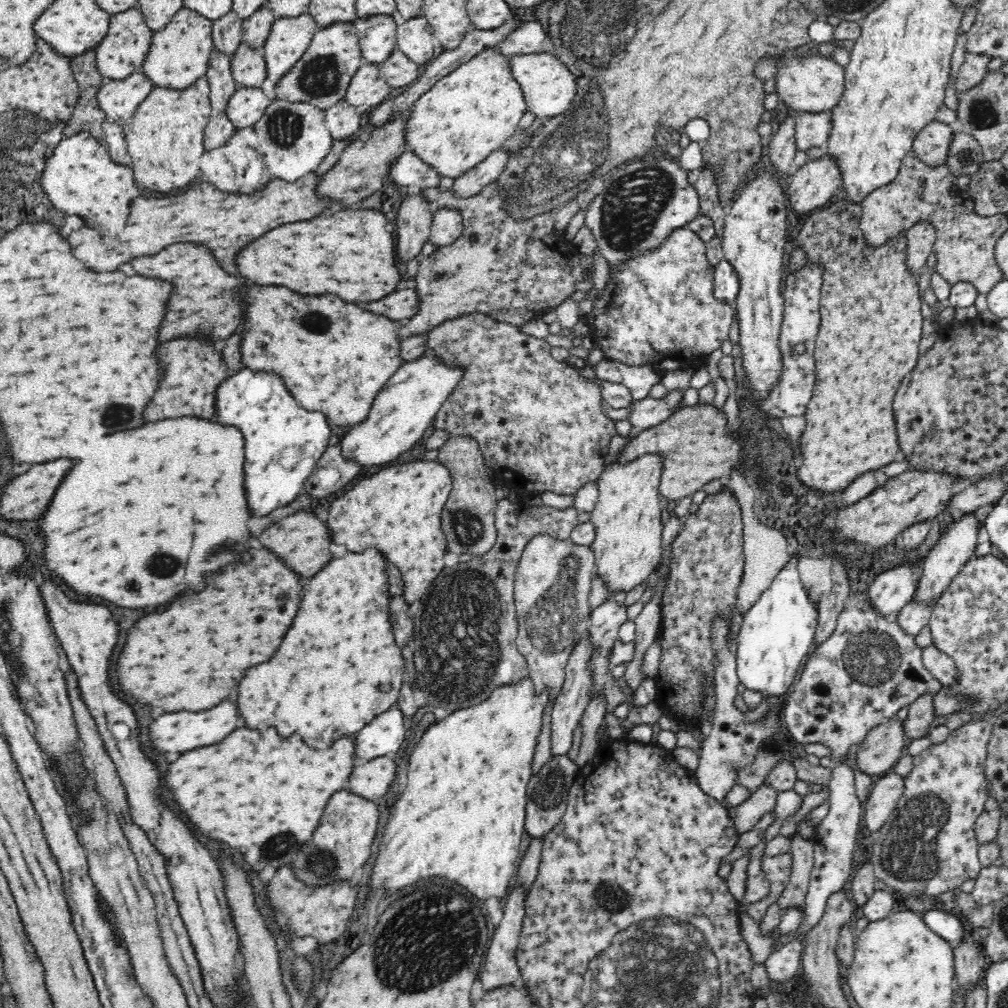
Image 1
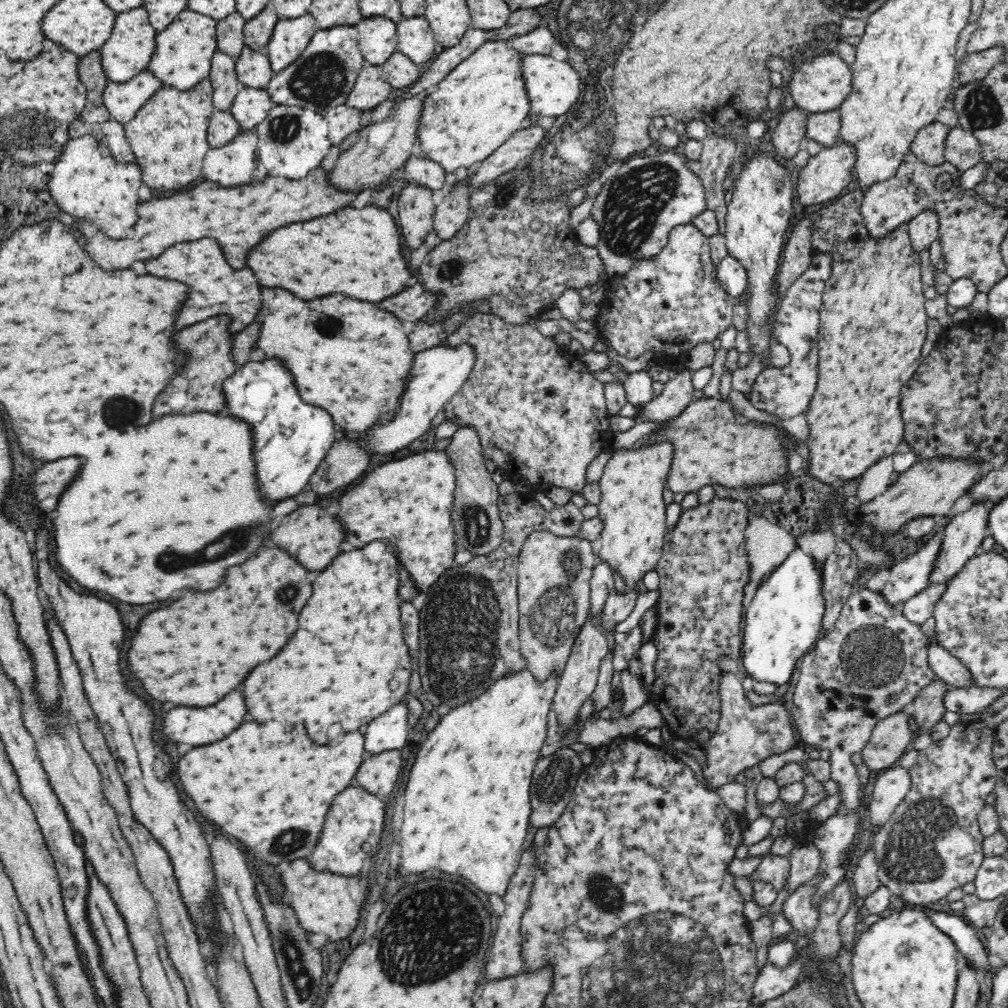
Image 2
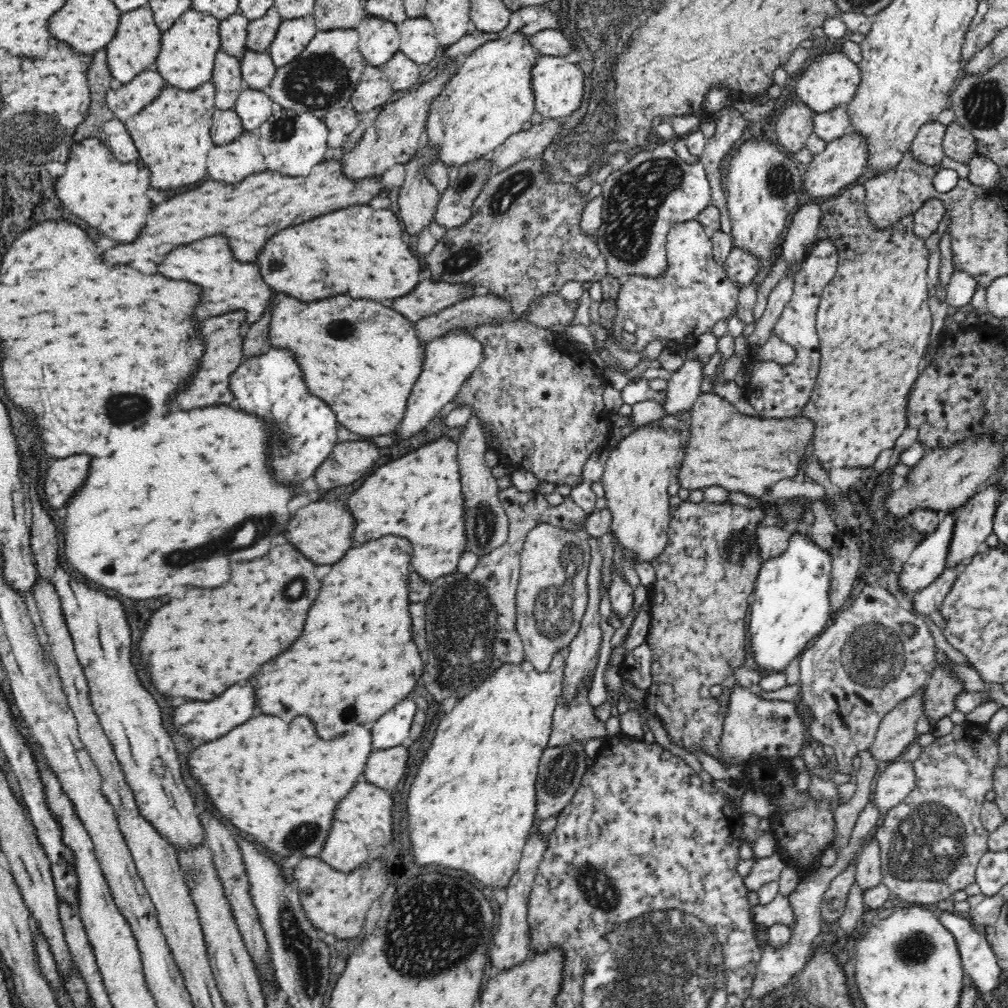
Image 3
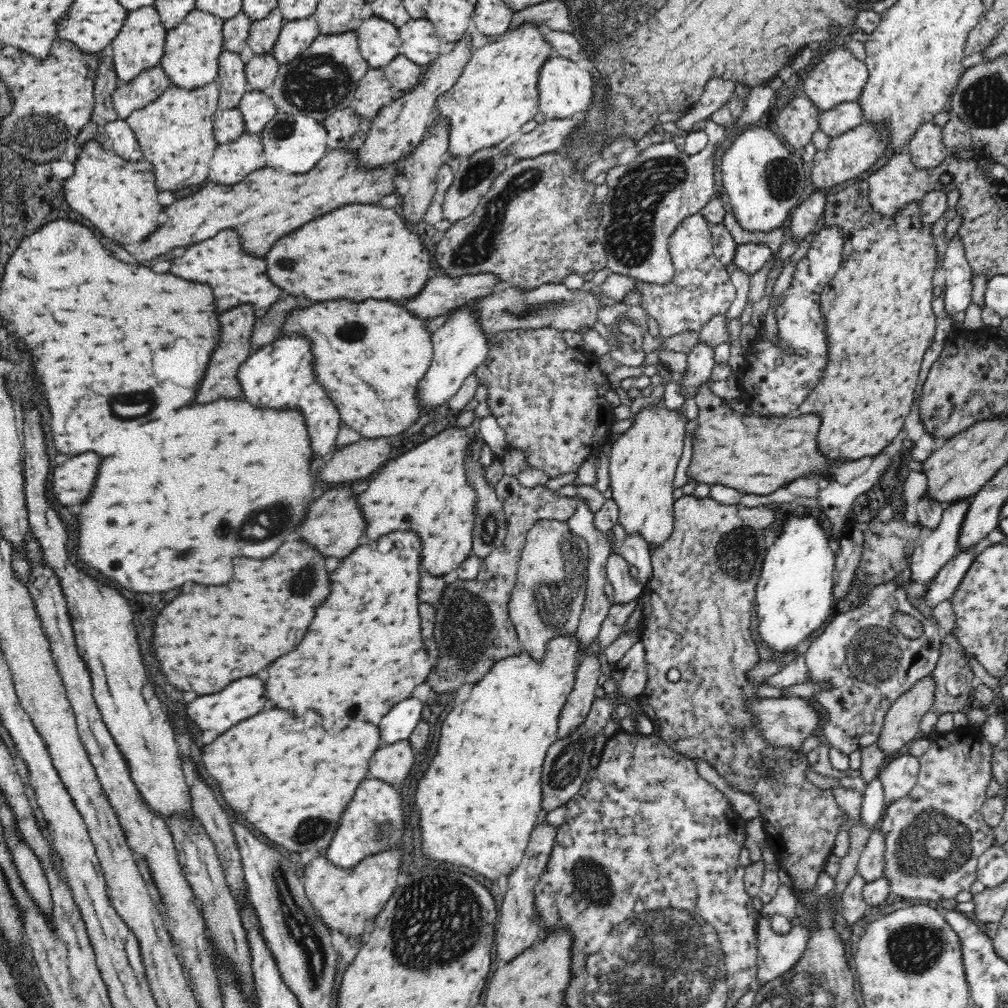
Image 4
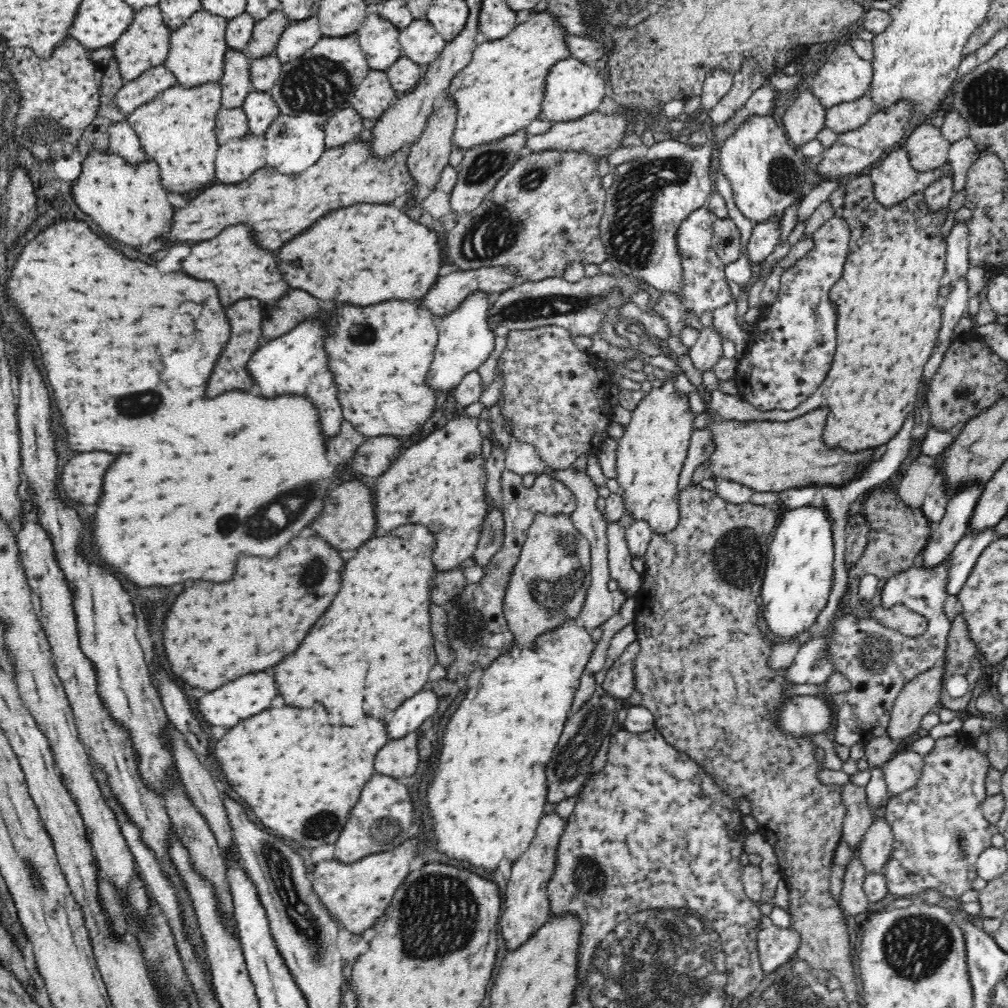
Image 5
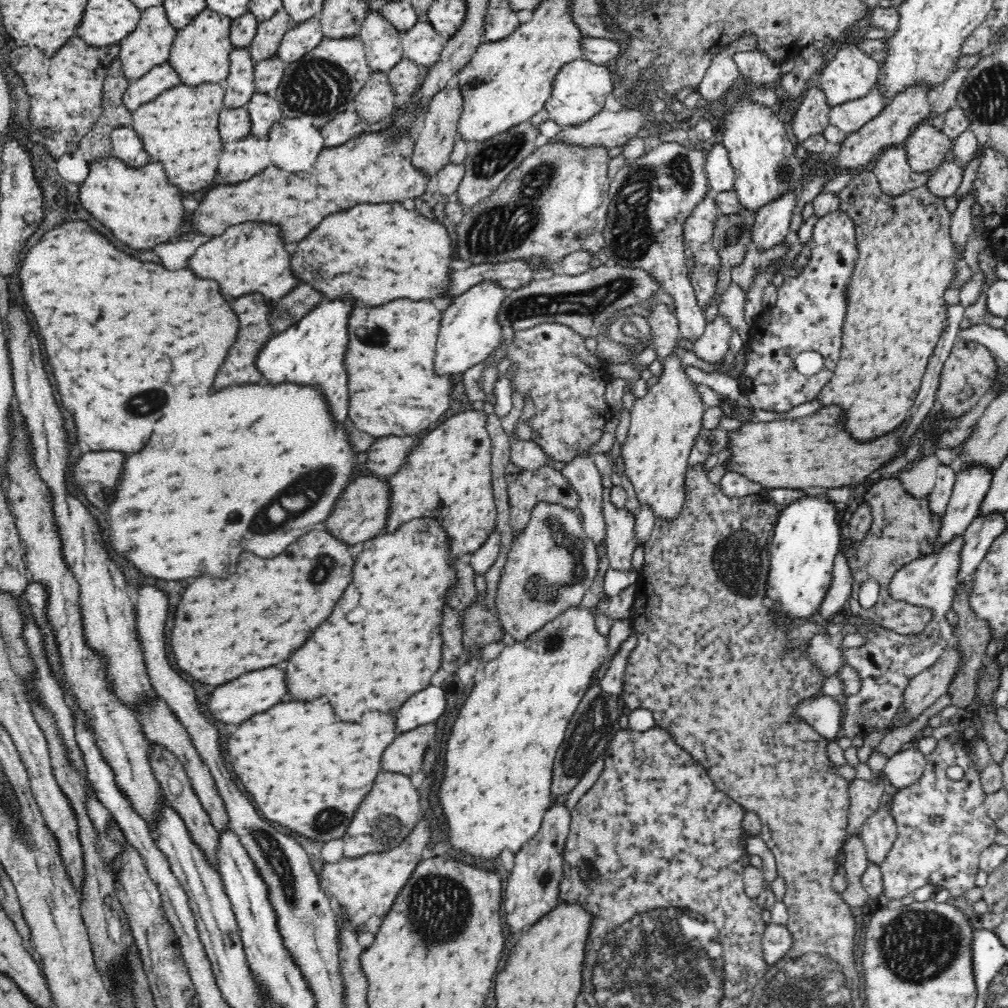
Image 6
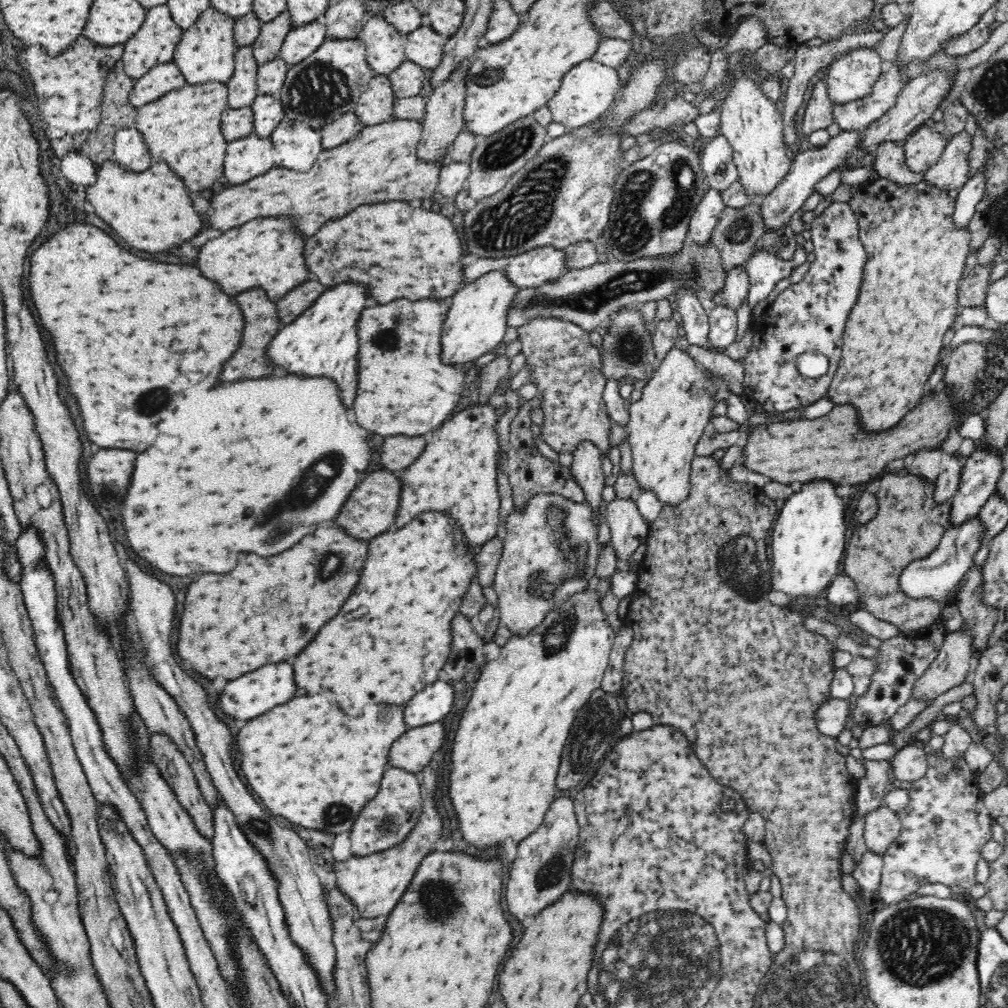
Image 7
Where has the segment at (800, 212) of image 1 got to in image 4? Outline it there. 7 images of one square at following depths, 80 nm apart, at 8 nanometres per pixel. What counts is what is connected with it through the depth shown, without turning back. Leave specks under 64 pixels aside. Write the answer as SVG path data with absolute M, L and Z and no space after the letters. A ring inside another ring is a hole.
M869 124L859 125L833 138L825 150L818 151L813 156L812 168L808 172L814 187L817 188L816 192L831 192L833 188L839 187L846 181L860 177L862 172L866 172L882 157L884 143L880 141L878 131Z

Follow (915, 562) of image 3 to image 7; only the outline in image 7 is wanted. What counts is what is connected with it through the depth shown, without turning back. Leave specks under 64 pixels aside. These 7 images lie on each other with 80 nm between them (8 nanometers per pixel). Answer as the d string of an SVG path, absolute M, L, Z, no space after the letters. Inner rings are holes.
M976 449L963 460L958 490L949 501L948 530L950 527L962 526L968 519L977 516L993 495L1000 472L1002 472L1001 456L986 449Z

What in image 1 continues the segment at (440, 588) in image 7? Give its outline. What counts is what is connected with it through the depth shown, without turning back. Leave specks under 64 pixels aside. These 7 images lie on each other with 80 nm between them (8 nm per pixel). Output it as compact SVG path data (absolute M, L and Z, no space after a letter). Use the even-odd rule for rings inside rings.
M368 548L360 554L349 552L344 558L332 559L326 563L318 574L314 575L312 580L308 580L308 584L304 586L304 592L302 592L302 602L298 606L298 614L290 626L290 630L286 632L286 638L282 640L282 646L278 646L276 654L268 660L268 662L262 662L260 666L254 666L250 670L246 670L246 674L242 676L242 682L238 684L238 714L246 720L244 724L258 730L260 734L264 734L268 728L276 728L276 732L282 736L282 738L290 738L290 734L298 732L302 734L304 742L310 746L310 748L316 748L316 750L326 750L326 746L330 746L330 740L324 740L322 736L332 730L332 736L350 736L354 732L358 732L360 728L364 728L366 724L370 724L370 721L374 717L377 717L381 712L388 710L398 700L398 692L400 692L400 686L402 681L407 680L406 670L404 670L404 660L402 660L402 654L400 654L400 648L396 646L394 642L394 636L390 632L390 610L388 610L388 602L390 602L390 594L388 594L388 575L384 573L384 564L386 559L383 558L378 550L374 548Z

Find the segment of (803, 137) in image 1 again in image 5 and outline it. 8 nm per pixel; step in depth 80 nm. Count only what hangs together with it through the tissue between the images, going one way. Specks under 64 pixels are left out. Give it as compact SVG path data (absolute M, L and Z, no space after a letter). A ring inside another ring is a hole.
M862 96L852 102L841 103L827 110L825 128L842 134L865 124L875 114L872 99Z

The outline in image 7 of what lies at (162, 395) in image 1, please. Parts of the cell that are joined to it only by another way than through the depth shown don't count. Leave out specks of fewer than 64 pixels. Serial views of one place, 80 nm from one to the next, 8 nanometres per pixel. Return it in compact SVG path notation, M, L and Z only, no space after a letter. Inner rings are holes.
M258 287L238 294L238 306L244 314L244 334L242 334L242 344L236 350L234 358L230 358L230 362L226 362L226 366L222 368L220 374L220 382L236 382L236 380L250 380L250 378L262 378L268 376L274 371L274 367L266 361L266 348L268 344L280 329L278 317L276 317L276 303L270 301L266 291Z

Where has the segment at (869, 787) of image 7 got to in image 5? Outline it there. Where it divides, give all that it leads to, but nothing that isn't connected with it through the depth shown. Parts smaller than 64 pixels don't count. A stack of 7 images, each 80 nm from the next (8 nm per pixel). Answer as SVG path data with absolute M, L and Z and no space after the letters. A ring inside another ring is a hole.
M852 783L842 785L840 798L846 808L843 822L843 839L849 844L851 854L860 850L863 836L874 821L867 804L865 788Z

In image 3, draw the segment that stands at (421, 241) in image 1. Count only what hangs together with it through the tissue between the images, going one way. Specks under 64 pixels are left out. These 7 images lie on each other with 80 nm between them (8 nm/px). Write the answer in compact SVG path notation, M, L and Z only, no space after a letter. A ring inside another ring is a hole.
M424 147L419 157L405 164L407 175L399 189L397 216L412 236L419 236L435 218L439 192L420 170L424 164L437 159L436 151Z

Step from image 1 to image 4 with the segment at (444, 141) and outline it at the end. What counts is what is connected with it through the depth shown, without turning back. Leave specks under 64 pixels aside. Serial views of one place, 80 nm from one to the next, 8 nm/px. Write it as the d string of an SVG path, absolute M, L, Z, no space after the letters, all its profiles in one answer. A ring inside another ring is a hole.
M524 23L472 50L458 81L436 98L439 113L434 125L440 121L448 125L447 158L462 160L479 150L503 145L519 136L522 125L535 118L539 111L539 71L552 53L542 33L542 28Z

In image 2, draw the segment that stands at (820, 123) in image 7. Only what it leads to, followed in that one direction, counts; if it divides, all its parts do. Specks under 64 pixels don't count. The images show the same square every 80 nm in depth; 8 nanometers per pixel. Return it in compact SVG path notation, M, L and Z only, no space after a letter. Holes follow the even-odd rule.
M797 108L782 114L780 123L776 126L771 139L778 162L791 165L791 158L802 150L802 136L804 136L808 116L806 111Z

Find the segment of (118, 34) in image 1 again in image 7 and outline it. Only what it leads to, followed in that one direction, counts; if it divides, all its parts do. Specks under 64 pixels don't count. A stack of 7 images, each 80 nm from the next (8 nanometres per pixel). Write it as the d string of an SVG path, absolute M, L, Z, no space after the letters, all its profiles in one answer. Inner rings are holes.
M168 5L146 9L146 16L144 16L142 26L132 38L128 38L128 41L123 44L124 53L121 61L124 64L125 74L136 80L148 74L153 66L173 63L175 48L181 42L182 32L183 29L178 27L172 19Z

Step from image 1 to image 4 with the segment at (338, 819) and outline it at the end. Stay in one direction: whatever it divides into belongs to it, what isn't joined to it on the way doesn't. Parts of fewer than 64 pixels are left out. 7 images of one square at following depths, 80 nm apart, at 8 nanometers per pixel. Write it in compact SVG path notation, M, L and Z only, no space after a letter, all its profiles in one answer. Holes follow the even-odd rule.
M375 778L364 780L346 810L340 814L338 828L330 840L323 856L332 864L343 868L354 868L361 860L380 851L393 849L396 842L404 834L404 808L402 798L392 785Z

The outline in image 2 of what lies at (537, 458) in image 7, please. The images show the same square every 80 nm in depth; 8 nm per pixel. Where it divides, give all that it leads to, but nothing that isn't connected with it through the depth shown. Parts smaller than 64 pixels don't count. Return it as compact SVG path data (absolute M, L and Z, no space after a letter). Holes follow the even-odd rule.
M518 492L501 496L498 513L502 519L504 537L496 551L488 555L476 555L462 565L454 565L425 593L427 601L420 610L420 648L418 648L418 666L421 688L426 698L435 707L441 704L450 708L462 706L484 694L492 682L527 668L526 660L520 650L519 610L517 595L517 568L524 542L530 534L538 531L552 532L558 537L576 537L580 526L585 522L580 507L572 501L562 507L548 511L529 495Z

